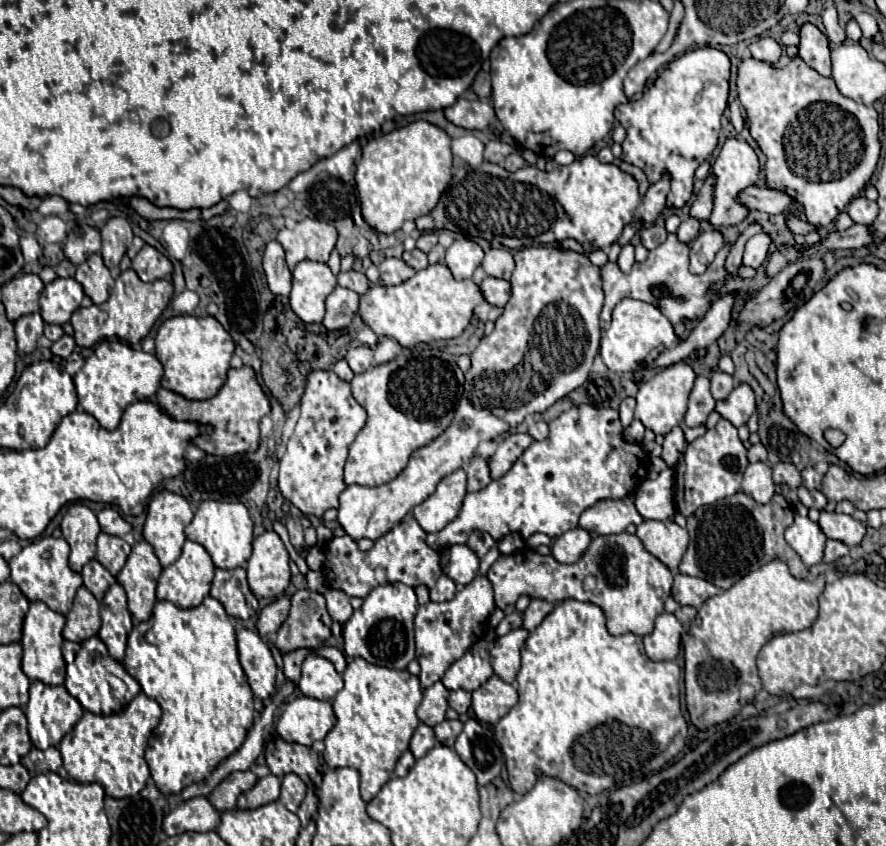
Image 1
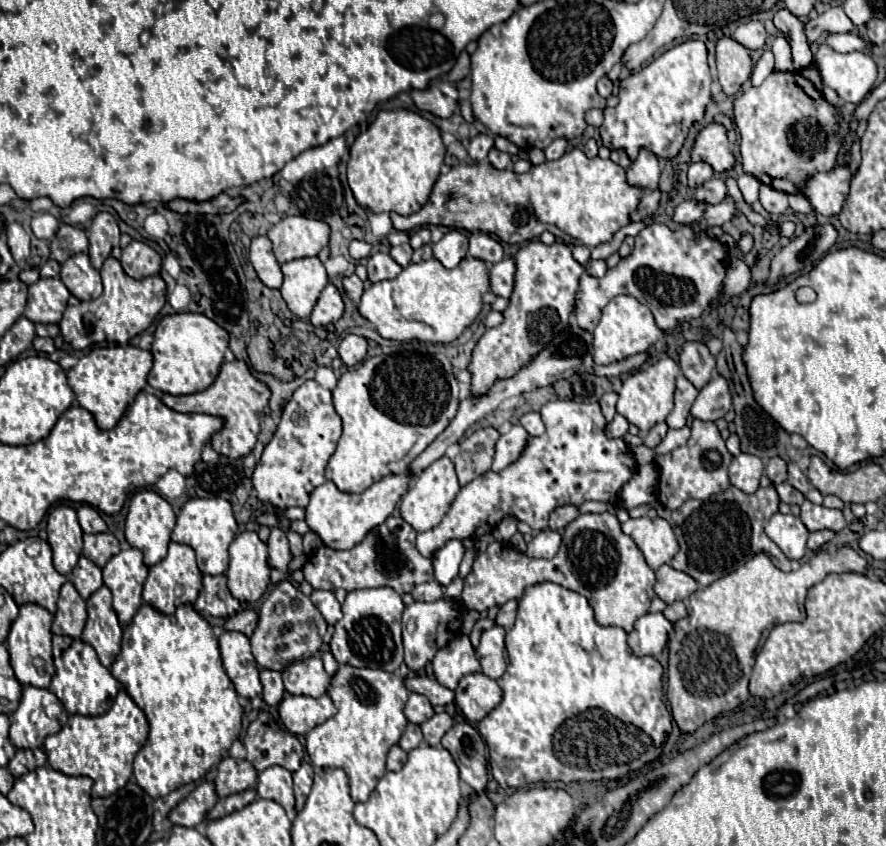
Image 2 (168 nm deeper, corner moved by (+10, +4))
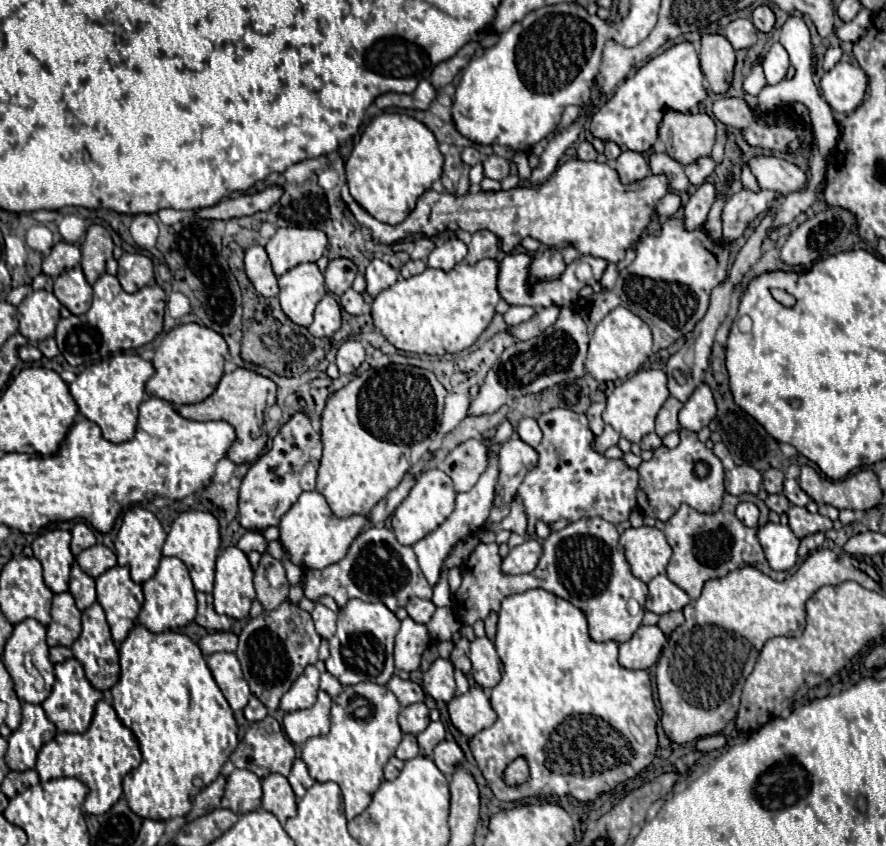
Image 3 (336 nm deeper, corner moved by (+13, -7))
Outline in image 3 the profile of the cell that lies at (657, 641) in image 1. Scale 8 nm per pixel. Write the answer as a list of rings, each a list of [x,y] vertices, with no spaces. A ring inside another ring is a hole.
[[[640,626],[628,642],[620,644],[618,662],[628,670],[648,670],[652,664],[656,664],[664,642],[666,636],[658,626]]]

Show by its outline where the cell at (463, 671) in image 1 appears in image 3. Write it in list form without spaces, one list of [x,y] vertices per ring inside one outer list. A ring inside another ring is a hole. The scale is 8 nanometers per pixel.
[[[434,660],[432,666],[422,676],[422,688],[426,694],[430,694],[434,700],[450,702],[456,690],[454,682],[454,666],[450,660]]]

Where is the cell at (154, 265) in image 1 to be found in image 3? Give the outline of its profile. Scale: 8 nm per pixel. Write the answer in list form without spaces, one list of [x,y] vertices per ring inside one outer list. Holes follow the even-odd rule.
[[[124,252],[118,260],[118,280],[120,286],[134,294],[140,288],[148,286],[154,282],[154,272],[152,272],[152,260],[144,254],[128,254]]]

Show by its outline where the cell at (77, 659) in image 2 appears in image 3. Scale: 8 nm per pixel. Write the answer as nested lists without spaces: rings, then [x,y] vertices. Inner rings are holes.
[[[76,658],[64,660],[54,666],[54,686],[50,696],[42,702],[42,708],[48,716],[48,720],[56,726],[58,732],[84,732],[88,728],[88,720],[92,720],[92,704],[96,700],[102,700],[102,692],[96,692],[88,680],[84,680],[84,670],[80,668],[80,662]]]

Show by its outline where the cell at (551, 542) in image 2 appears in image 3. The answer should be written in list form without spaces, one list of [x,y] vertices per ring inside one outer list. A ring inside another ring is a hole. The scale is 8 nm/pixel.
[[[526,538],[520,546],[510,548],[508,556],[502,558],[502,574],[526,574],[536,568],[536,560],[540,558],[540,542],[534,538]]]

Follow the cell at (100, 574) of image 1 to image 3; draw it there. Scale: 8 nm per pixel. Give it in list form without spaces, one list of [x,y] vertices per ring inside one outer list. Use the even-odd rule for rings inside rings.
[[[72,564],[72,570],[70,570],[70,594],[74,596],[76,606],[80,610],[86,610],[96,602],[94,578],[90,578],[86,572],[82,572],[78,564]]]

